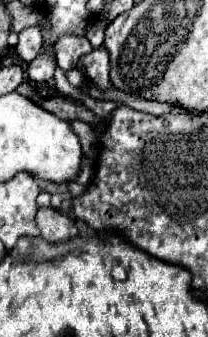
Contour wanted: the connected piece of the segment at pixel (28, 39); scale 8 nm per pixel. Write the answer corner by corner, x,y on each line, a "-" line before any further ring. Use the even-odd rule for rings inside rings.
30,26
26,30
22,30
18,34
18,44
16,44
16,54
22,62
32,62
38,52
42,50
42,34
40,34
40,28
36,26

